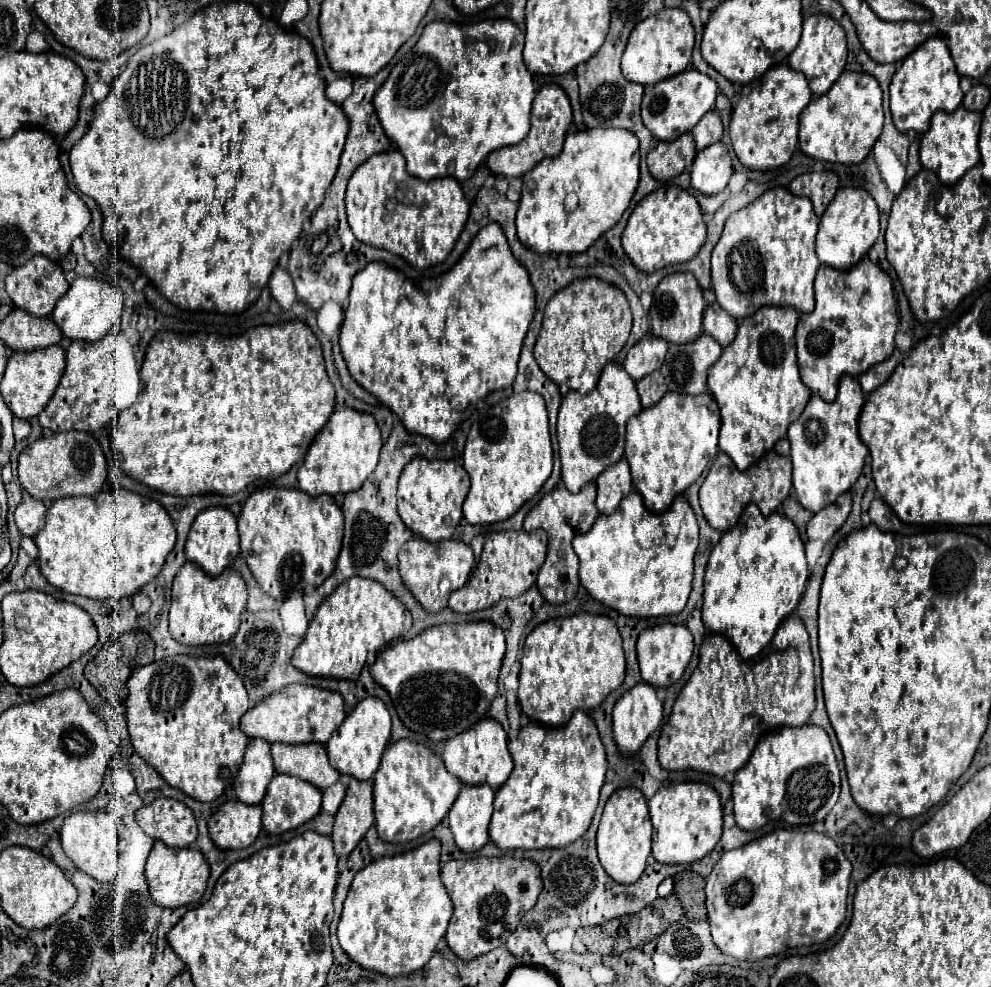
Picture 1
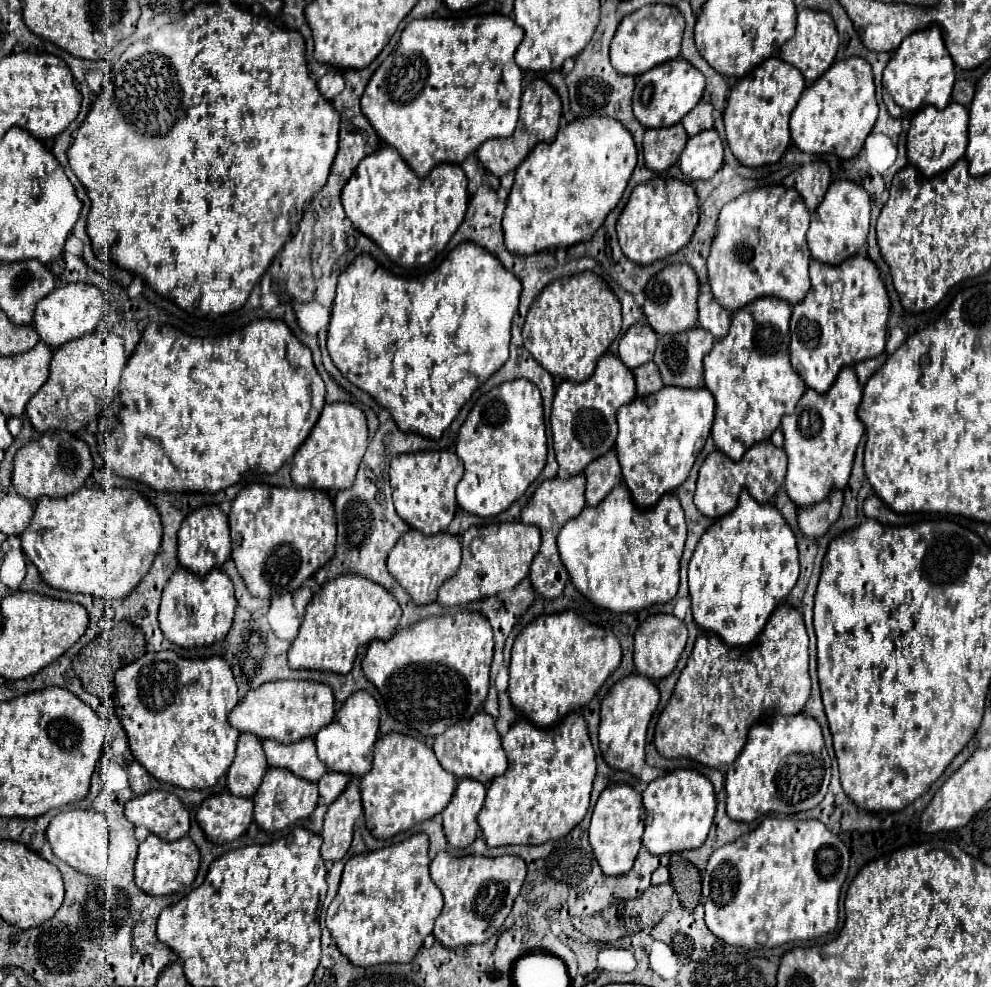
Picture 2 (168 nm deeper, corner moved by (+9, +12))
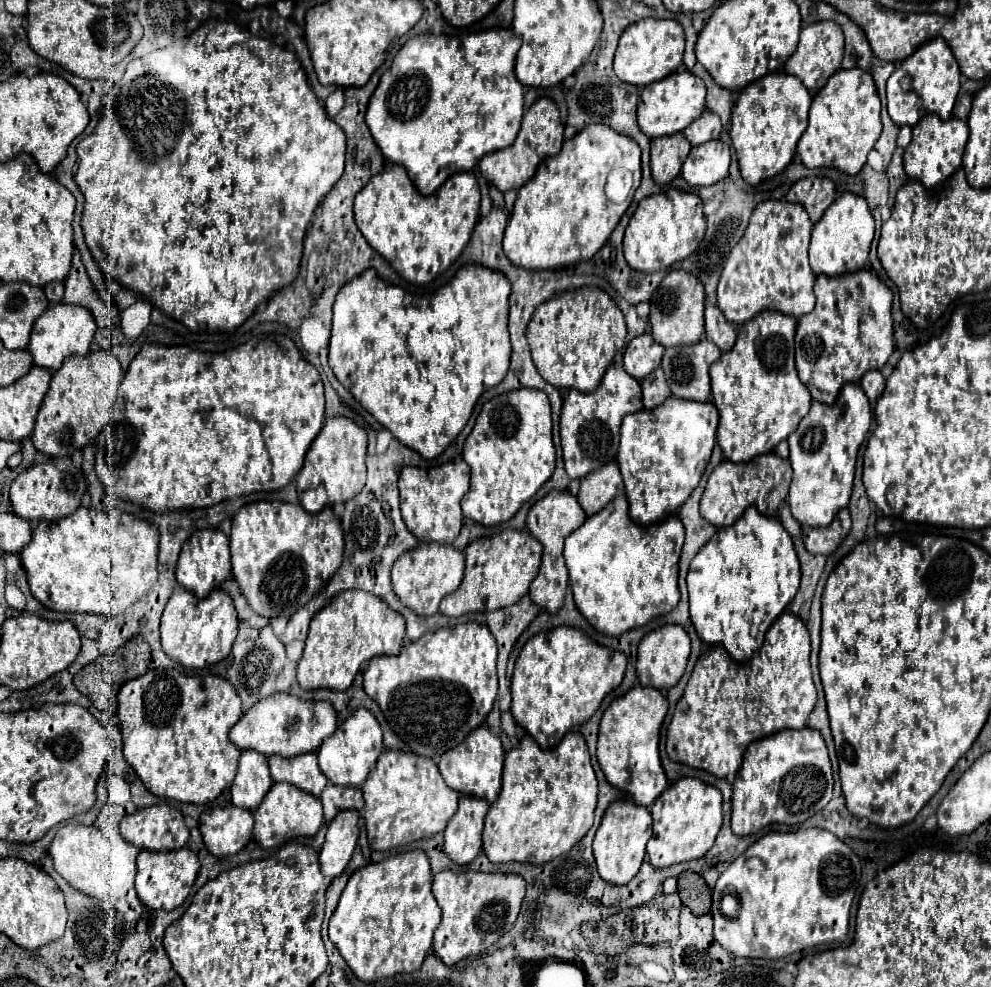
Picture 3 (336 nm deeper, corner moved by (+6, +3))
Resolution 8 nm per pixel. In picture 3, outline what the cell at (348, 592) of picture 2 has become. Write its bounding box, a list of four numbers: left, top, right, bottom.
[297,590,403,692]

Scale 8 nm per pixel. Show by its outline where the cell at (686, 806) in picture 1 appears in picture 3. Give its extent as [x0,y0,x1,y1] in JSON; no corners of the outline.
[647,778,723,868]

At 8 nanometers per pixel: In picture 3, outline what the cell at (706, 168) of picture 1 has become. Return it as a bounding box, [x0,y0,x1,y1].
[681,140,729,186]

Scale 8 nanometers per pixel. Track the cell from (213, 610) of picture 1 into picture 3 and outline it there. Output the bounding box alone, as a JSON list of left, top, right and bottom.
[161,588,239,668]

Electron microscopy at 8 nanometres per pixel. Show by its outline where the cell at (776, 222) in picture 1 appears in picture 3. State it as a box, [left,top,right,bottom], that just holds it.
[717,200,815,324]

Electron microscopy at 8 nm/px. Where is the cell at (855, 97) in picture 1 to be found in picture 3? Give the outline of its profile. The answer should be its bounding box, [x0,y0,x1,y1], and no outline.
[797,70,881,174]

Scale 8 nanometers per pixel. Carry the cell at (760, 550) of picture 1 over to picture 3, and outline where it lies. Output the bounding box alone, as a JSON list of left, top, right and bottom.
[687,506,799,660]

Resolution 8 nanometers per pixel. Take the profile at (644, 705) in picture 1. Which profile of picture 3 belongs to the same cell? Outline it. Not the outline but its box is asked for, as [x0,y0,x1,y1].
[597,686,669,808]

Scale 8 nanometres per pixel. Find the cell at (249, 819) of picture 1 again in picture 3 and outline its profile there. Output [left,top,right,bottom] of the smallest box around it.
[199,806,253,858]

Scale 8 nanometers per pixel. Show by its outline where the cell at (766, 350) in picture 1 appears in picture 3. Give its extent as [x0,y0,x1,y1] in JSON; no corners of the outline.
[711,312,811,462]

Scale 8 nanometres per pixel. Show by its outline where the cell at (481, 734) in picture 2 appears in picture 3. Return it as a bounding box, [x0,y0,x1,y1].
[439,726,505,804]

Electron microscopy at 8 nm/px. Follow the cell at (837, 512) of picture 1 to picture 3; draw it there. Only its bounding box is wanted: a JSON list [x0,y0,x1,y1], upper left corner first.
[803,510,851,556]

